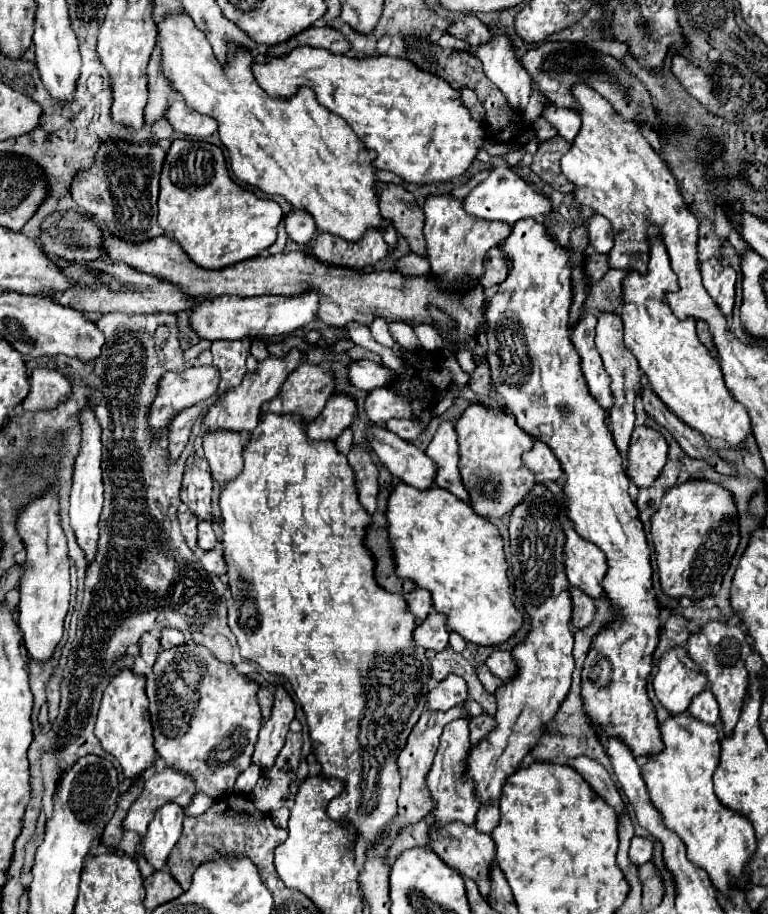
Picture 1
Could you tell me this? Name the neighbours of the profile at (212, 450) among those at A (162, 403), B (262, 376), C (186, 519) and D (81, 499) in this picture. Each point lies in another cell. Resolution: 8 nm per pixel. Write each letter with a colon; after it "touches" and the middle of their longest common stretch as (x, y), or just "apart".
A: apart
B: touches (225, 429)
C: apart
D: apart

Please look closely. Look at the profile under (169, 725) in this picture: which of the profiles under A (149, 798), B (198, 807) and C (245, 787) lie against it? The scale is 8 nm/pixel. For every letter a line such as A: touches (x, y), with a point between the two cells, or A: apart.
A: touches (186, 773)
B: touches (206, 794)
C: touches (238, 776)

